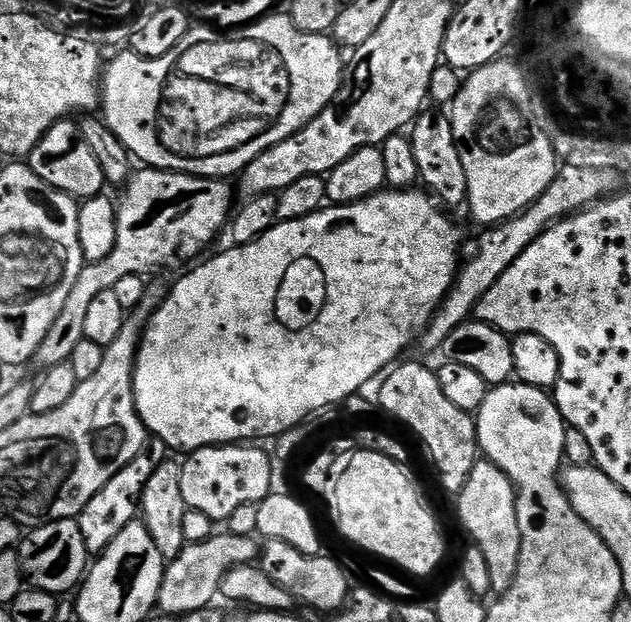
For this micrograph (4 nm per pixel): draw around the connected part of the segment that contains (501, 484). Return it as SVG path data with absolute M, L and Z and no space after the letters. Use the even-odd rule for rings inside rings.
M479 460L468 476L468 484L456 496L458 518L470 533L469 541L484 552L488 573L492 575L492 591L505 592L518 579L520 568L520 520L516 520L518 491L512 480L496 464Z

